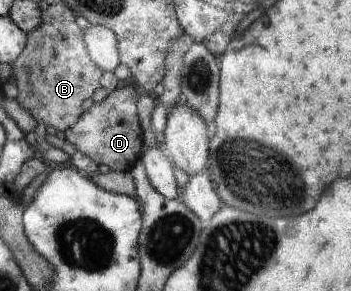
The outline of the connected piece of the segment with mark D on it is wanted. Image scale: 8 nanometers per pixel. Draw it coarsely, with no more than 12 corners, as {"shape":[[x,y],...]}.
{"shape":[[132,80],[62,136],[97,165],[130,171],[146,130]]}

